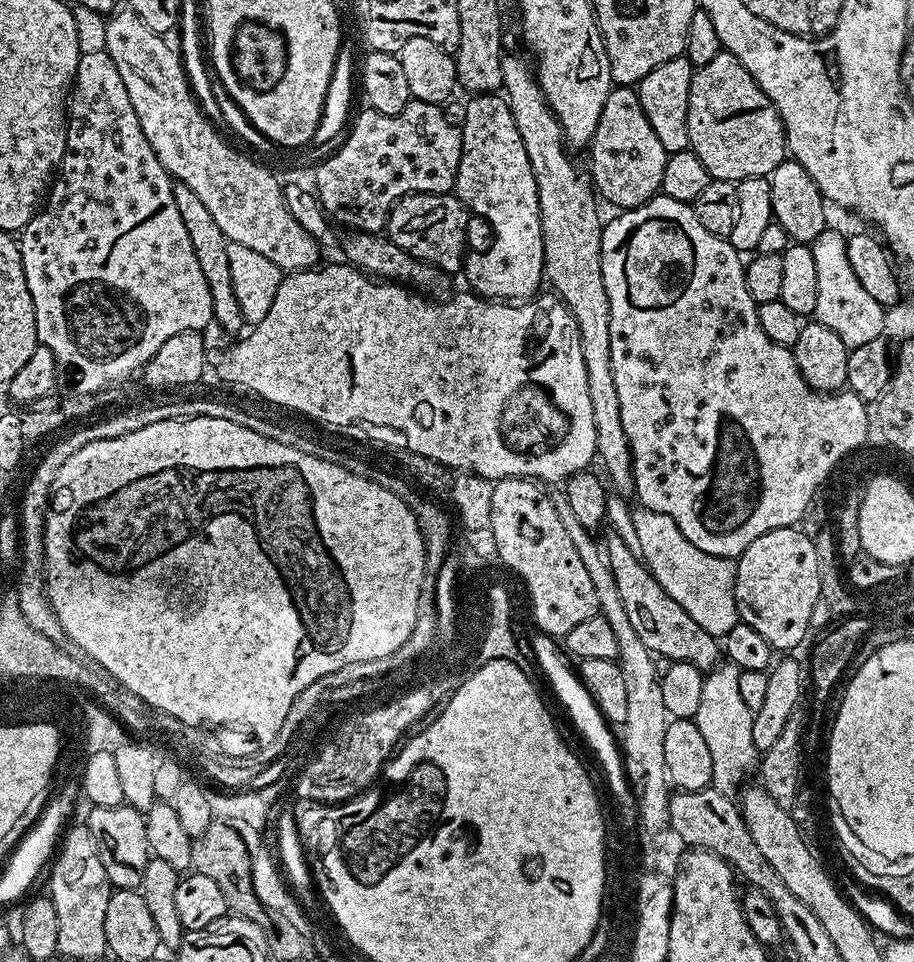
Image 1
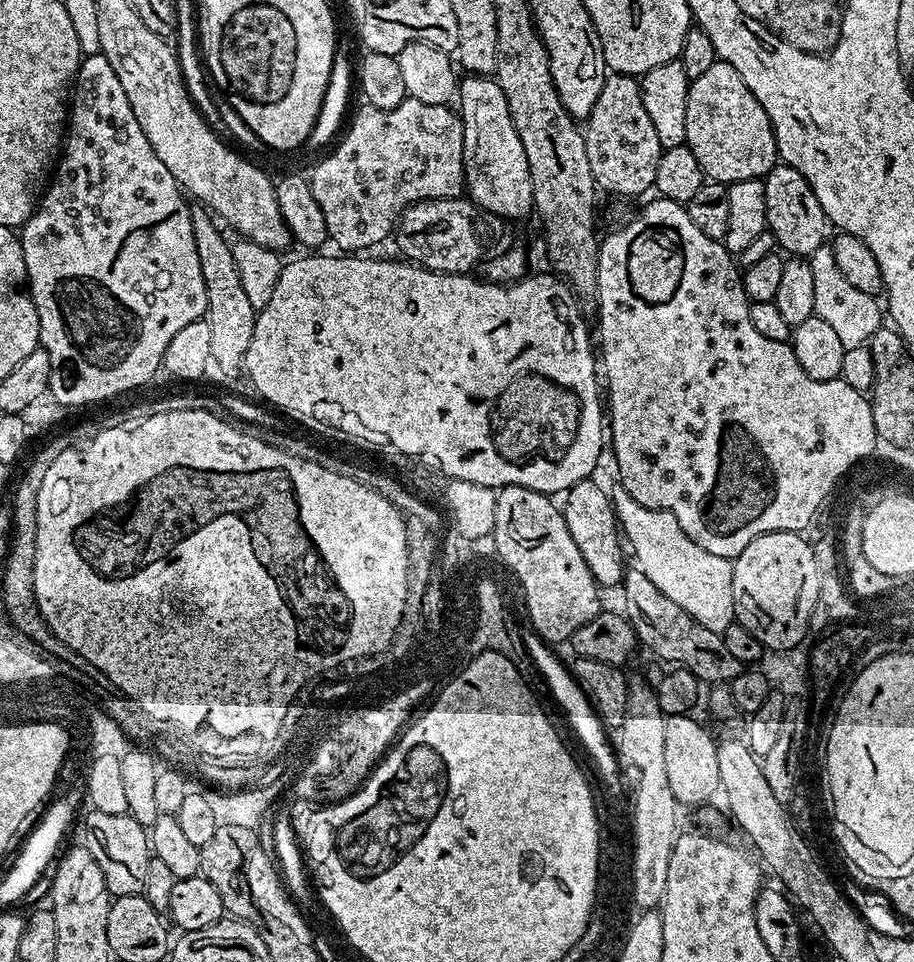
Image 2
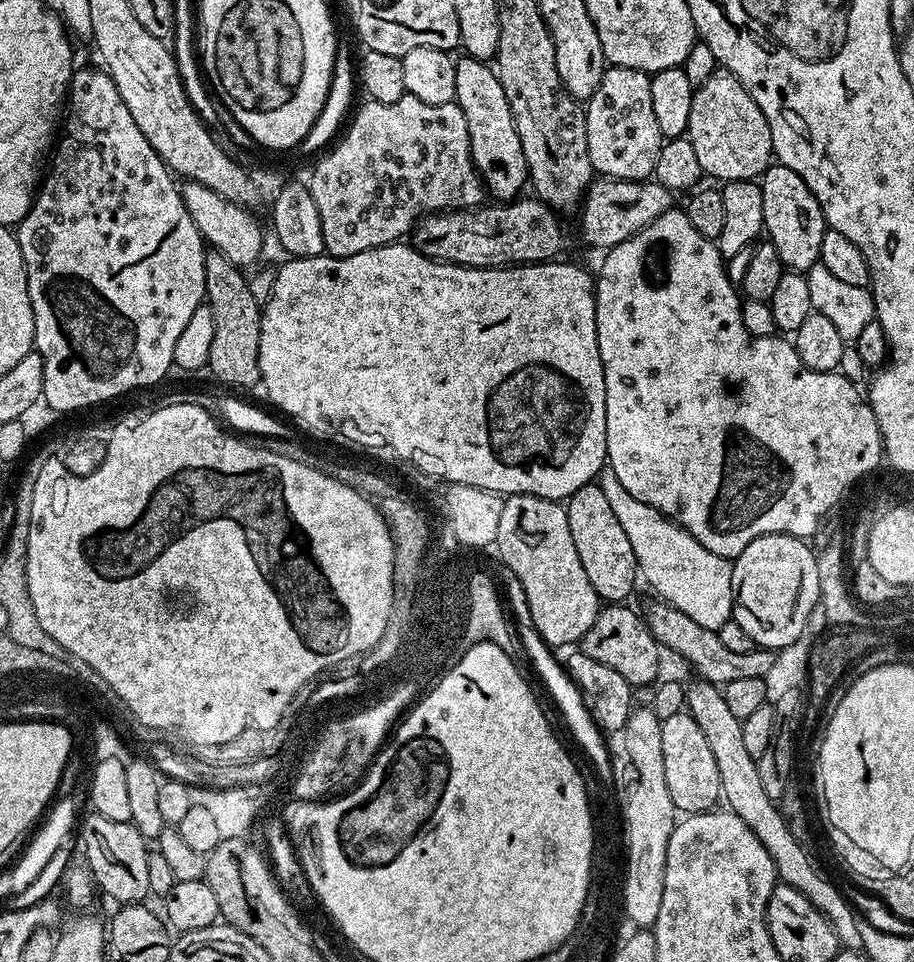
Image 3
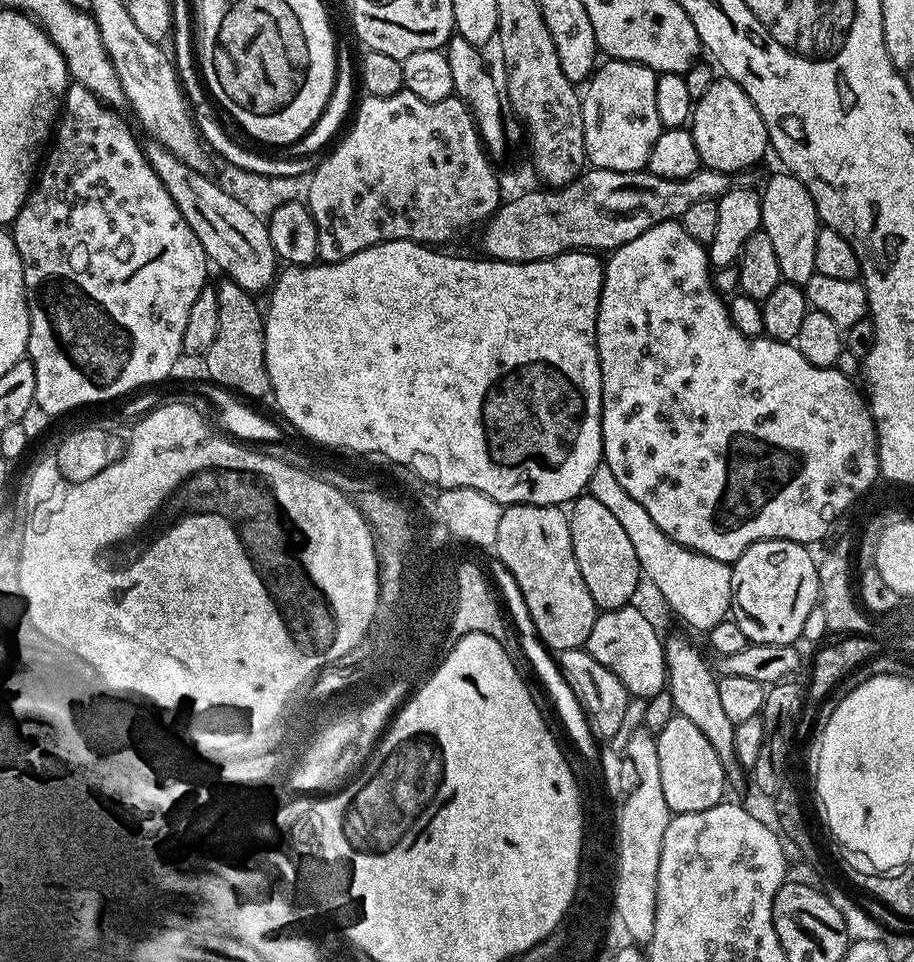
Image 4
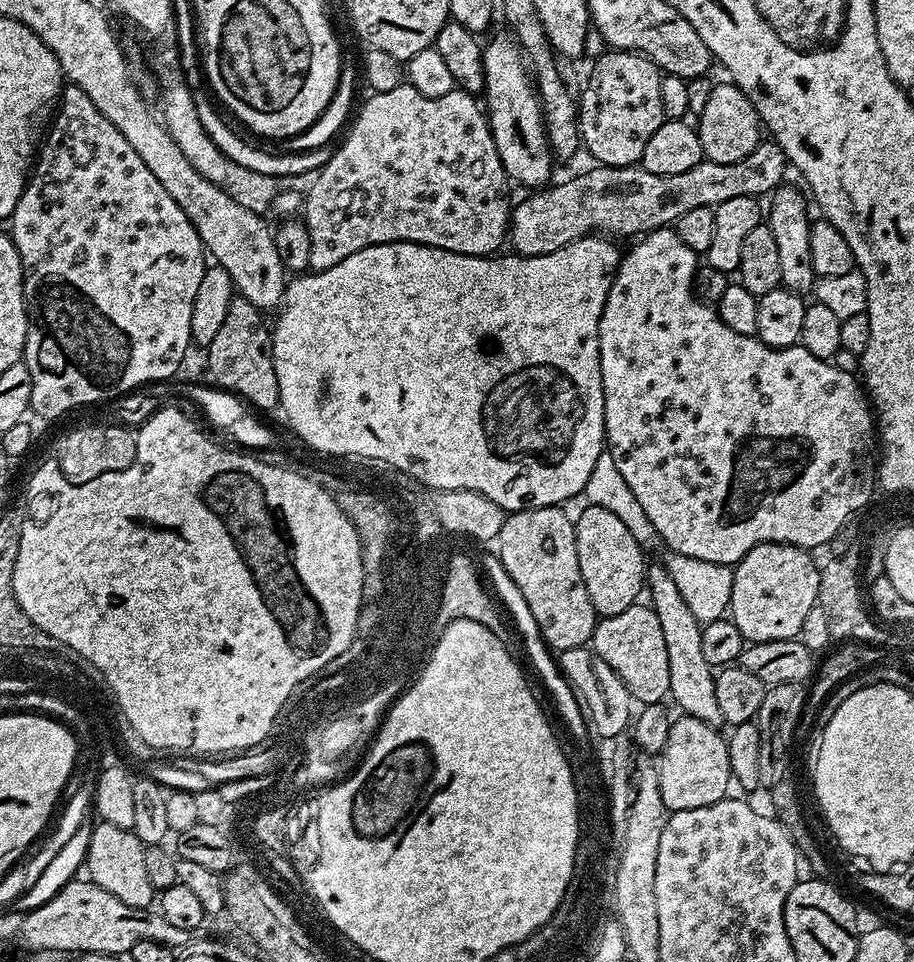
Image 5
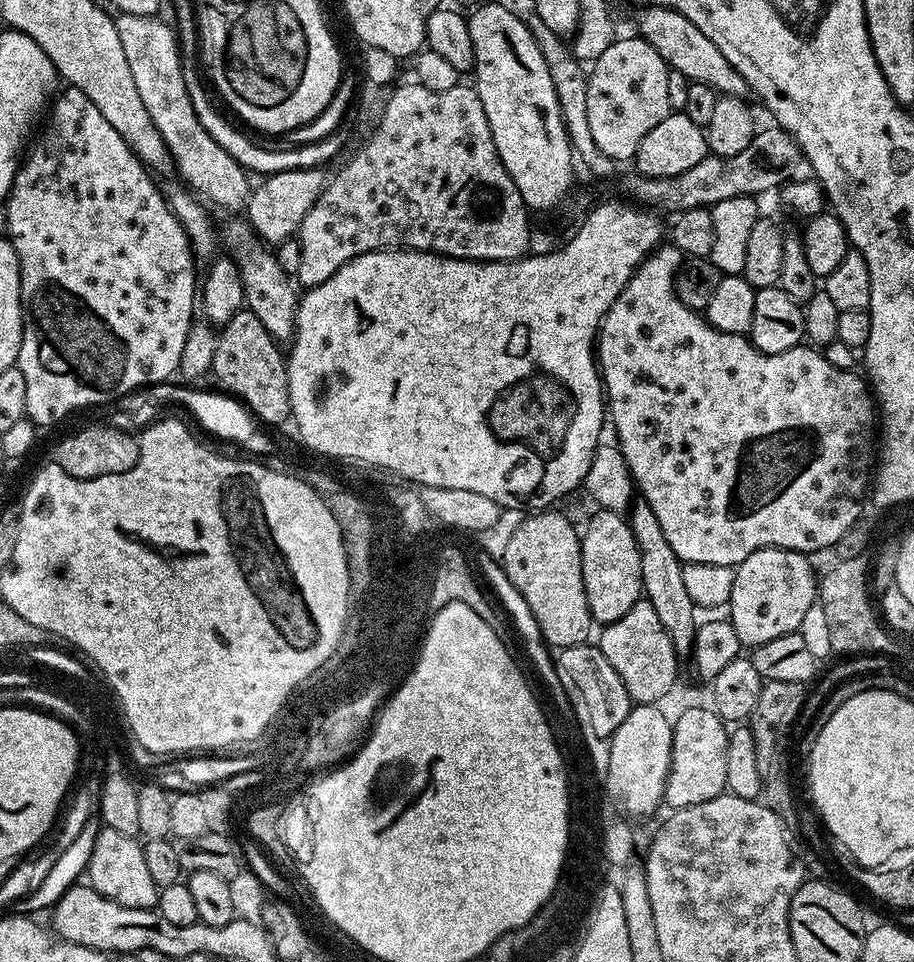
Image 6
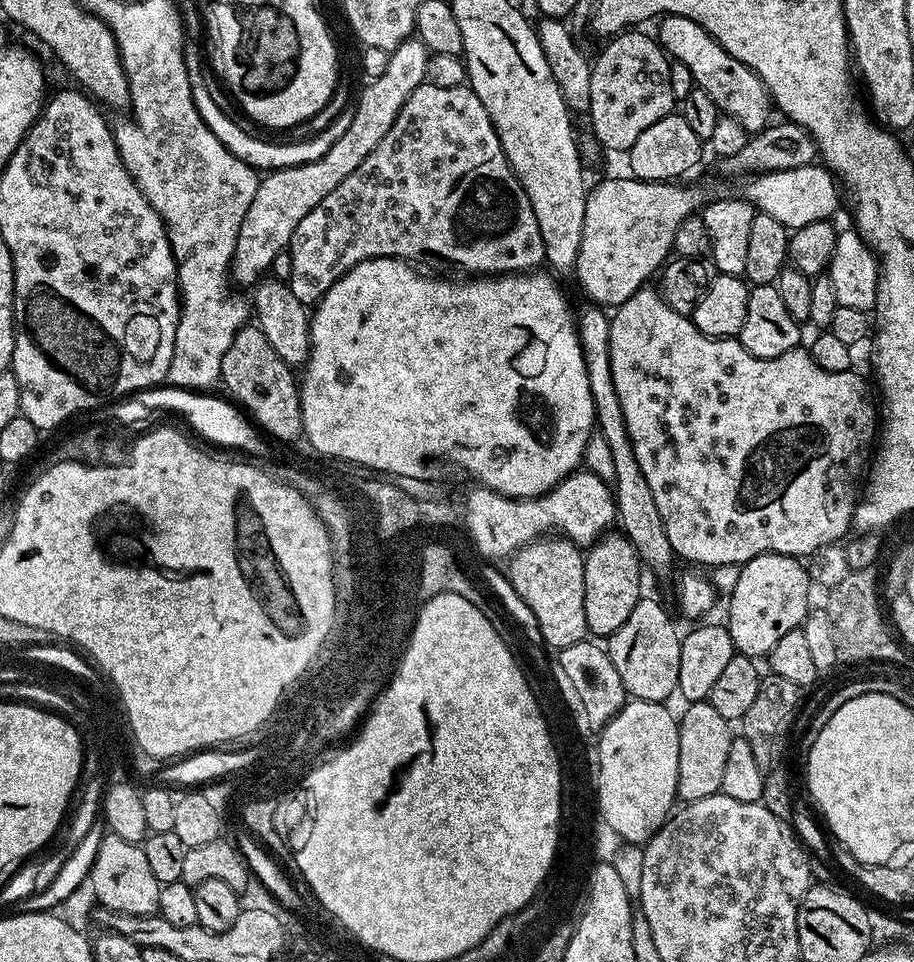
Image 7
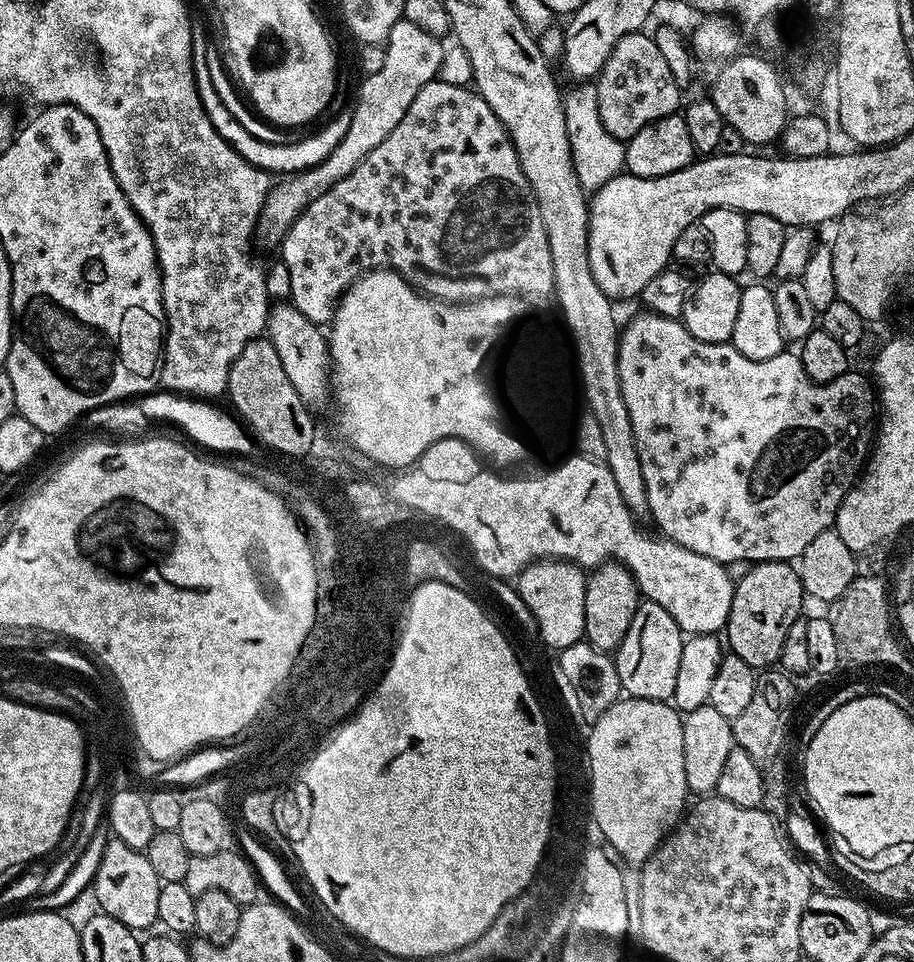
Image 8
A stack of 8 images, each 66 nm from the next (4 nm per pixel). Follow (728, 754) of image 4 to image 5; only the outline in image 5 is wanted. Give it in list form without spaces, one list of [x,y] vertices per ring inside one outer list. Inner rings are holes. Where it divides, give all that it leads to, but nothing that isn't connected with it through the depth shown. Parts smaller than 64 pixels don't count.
[[[663,563],[647,565],[646,592],[647,595],[652,595],[650,606],[658,614],[658,623],[662,625],[662,639],[666,641],[666,659],[670,662],[670,700],[680,707],[679,711],[683,715],[693,716],[707,724],[723,725],[722,710],[718,710],[718,702],[714,695],[714,682],[716,681],[714,669],[702,655],[702,625],[698,618],[694,618],[690,606],[686,606],[682,594],[678,591],[678,585],[674,582],[674,578],[670,578],[668,569]]]

